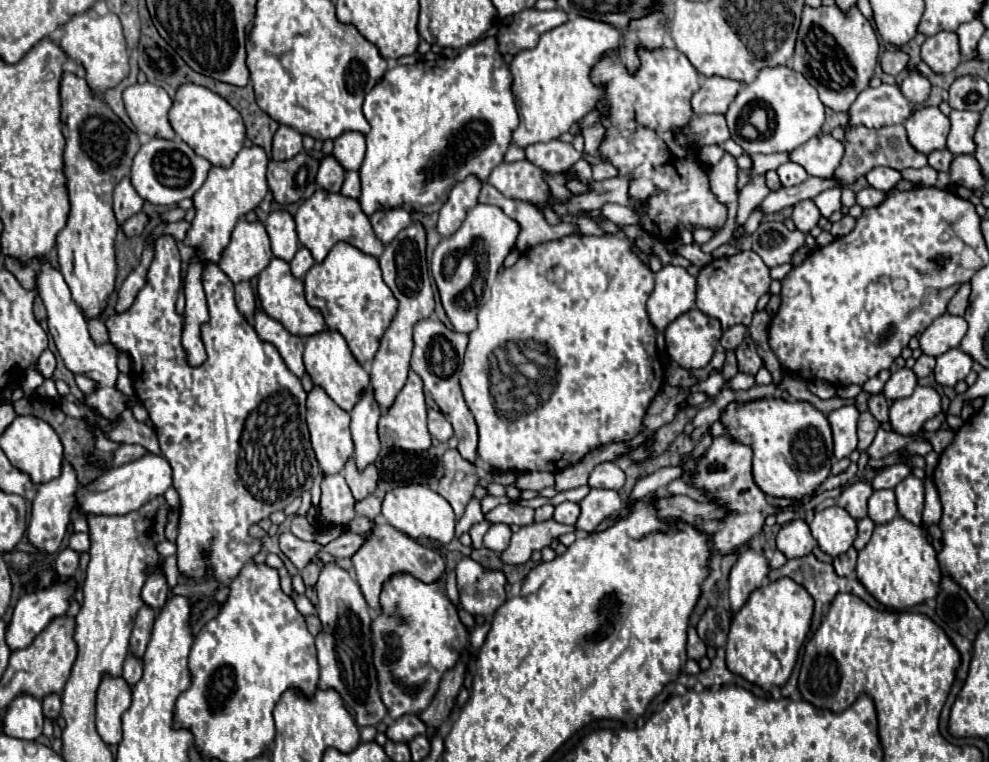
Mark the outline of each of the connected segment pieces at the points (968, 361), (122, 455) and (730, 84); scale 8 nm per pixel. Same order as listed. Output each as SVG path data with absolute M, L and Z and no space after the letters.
M951 349L937 357L935 381L943 387L955 387L957 381L963 381L973 367L973 359L961 349Z
M121 445L117 451L113 451L113 465L125 465L135 459L141 459L147 453L141 445Z
M705 77L701 89L693 95L693 111L697 115L703 113L725 113L731 105L733 97L741 89L741 81L725 79L725 77Z

